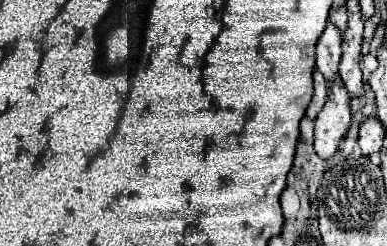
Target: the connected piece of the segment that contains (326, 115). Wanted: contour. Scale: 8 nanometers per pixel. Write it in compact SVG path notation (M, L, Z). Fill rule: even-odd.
M335 75L335 79L329 83L327 103L315 119L315 151L323 159L329 159L337 151L341 137L349 129L349 101L351 97L347 87L343 87L341 77Z

